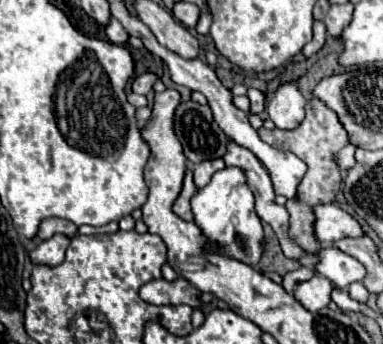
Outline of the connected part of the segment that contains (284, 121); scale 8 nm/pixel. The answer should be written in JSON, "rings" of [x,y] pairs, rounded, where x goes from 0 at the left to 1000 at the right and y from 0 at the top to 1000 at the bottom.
{"rings":[[[773,235],[736,241],[700,299],[700,340],[726,375],[768,375],[794,346],[799,288],[778,259]]]}

